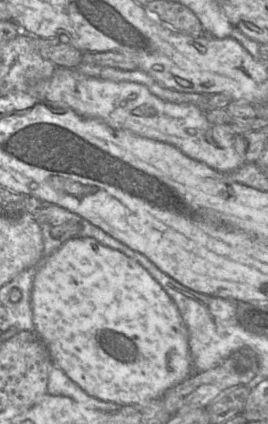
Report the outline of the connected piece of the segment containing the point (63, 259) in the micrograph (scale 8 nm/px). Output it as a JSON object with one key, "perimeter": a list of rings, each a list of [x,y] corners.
{"perimeter":[[[86,237],[67,240],[49,257],[42,258],[35,266],[37,266],[37,272],[34,276],[31,293],[34,332],[46,345],[52,362],[87,394],[116,404],[148,403],[152,400],[162,399],[168,389],[181,383],[194,373],[187,327],[175,303],[161,285],[139,263],[118,250],[100,244],[94,238]]]}

